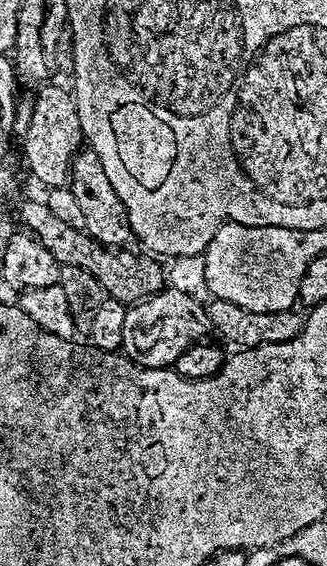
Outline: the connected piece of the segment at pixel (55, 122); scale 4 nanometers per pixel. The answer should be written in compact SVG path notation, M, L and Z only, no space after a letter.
M54 82L36 89L33 109L29 112L29 125L25 128L25 164L29 172L45 184L46 189L64 188L70 183L73 159L82 151L81 119L72 91L64 92Z

